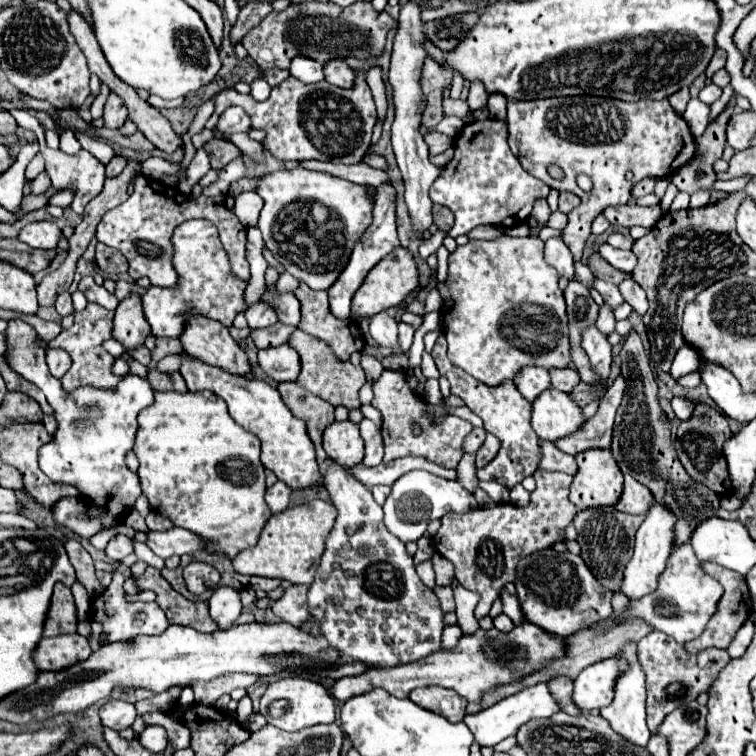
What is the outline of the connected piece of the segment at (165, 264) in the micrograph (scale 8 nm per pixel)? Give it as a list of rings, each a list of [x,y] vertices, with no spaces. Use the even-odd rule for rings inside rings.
[[[138,174],[134,180],[134,192],[130,194],[130,198],[102,216],[96,228],[96,238],[102,244],[120,250],[128,258],[128,264],[130,264],[128,274],[134,280],[148,276],[152,286],[170,288],[176,284],[176,278],[178,278],[172,266],[172,256],[174,256],[174,246],[170,244],[172,228],[176,228],[178,224],[190,218],[206,218],[218,228],[220,242],[226,248],[234,276],[240,280],[248,280],[250,264],[246,260],[246,228],[240,224],[238,216],[234,214],[232,202],[234,198],[228,194],[222,194],[216,198],[200,196],[196,200],[186,200],[186,196],[180,190]]]

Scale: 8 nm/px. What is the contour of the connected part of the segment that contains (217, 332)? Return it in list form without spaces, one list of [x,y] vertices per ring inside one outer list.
[[[190,316],[180,336],[182,348],[194,358],[224,368],[236,374],[248,374],[250,362],[244,350],[234,342],[228,328],[218,320],[206,320],[204,316]]]

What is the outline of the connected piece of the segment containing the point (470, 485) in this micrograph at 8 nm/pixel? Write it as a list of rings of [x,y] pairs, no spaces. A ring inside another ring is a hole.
[[[462,456],[462,460],[460,460],[460,464],[458,464],[456,472],[458,472],[458,482],[460,482],[466,490],[474,492],[474,490],[478,488],[478,478],[476,478],[474,456]]]

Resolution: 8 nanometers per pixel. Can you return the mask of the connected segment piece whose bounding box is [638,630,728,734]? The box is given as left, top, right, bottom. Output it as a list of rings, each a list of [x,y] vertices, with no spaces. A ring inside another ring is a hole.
[[[654,630],[638,642],[638,660],[640,660],[642,670],[646,674],[648,728],[654,734],[656,726],[664,720],[666,714],[670,714],[680,704],[696,700],[696,696],[700,692],[706,692],[710,688],[710,684],[712,684],[712,666],[722,668],[720,662],[728,660],[728,650],[706,648],[700,654],[690,656],[690,654],[684,652],[684,648],[680,644],[676,644],[674,638]]]

